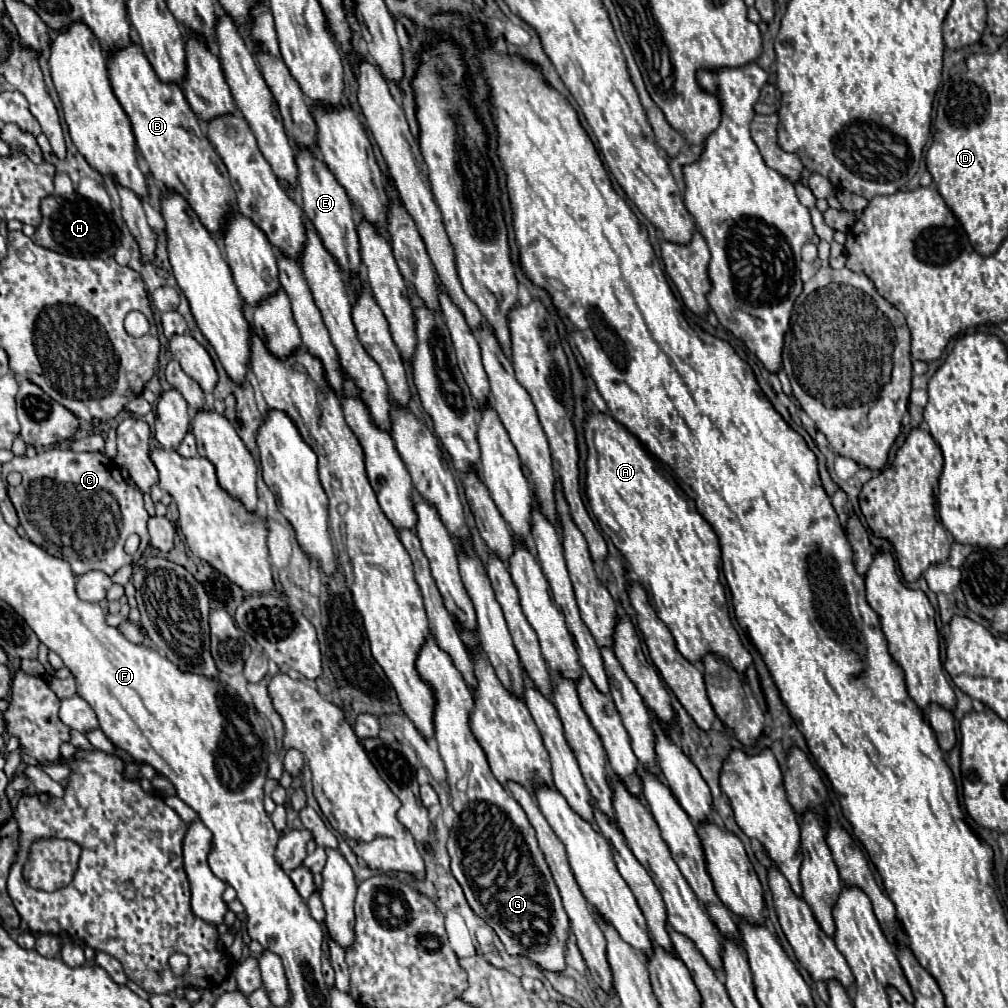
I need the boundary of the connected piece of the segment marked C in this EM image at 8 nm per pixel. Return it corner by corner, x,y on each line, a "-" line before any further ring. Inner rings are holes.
46,449
36,453
36,457
14,457
10,463
2,465
2,479
10,471
18,471
22,475
22,483
18,487
6,487
8,497
16,507
16,513
20,517
20,525
24,527
28,539
42,547
46,553
66,559
72,565
72,571
76,575
84,575
86,571
98,569
106,575
114,575
120,567
130,565
134,559
142,555
142,551
148,545
148,513
144,509
144,499
138,489
132,489
124,477
120,475
118,465
106,457
104,453
76,453
72,449
-
130,533
140,535
140,549
136,555
124,553
124,541

